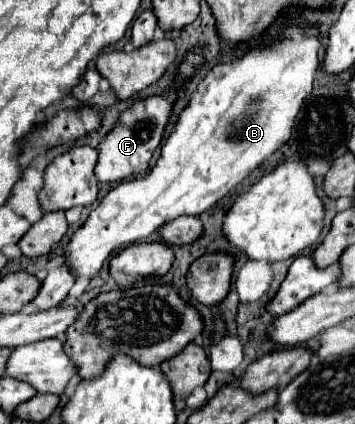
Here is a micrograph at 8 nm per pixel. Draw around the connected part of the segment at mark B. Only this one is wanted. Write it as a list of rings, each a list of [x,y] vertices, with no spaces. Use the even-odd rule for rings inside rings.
[[[286,28],[280,42],[272,42],[270,48],[254,48],[242,58],[216,64],[198,84],[188,106],[178,116],[154,168],[146,176],[120,182],[102,198],[102,202],[90,212],[88,220],[64,246],[64,266],[68,266],[76,278],[92,280],[102,268],[104,260],[116,248],[144,242],[162,224],[178,216],[198,216],[200,212],[214,206],[222,196],[226,196],[236,184],[240,184],[252,170],[260,166],[264,158],[268,158],[290,140],[294,118],[298,116],[304,98],[312,92],[312,80],[318,68],[318,48],[318,30],[302,32],[298,28]]]

